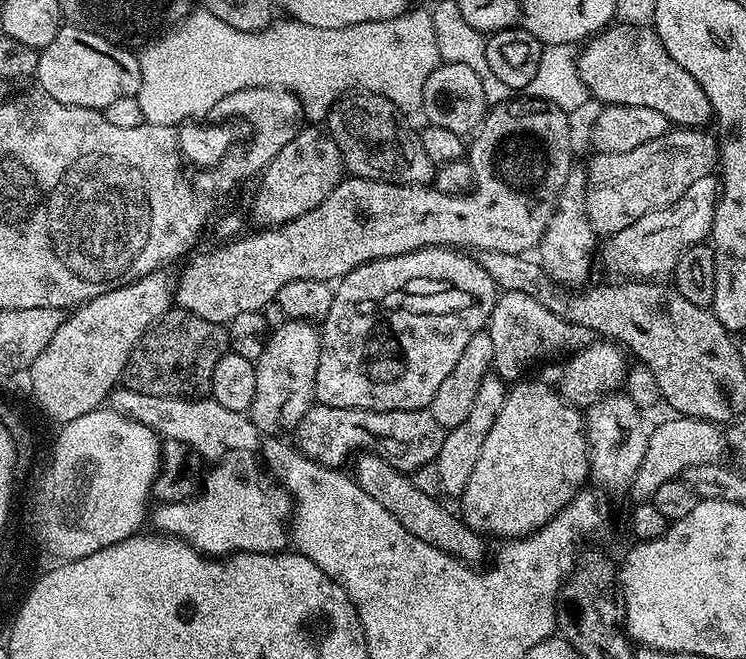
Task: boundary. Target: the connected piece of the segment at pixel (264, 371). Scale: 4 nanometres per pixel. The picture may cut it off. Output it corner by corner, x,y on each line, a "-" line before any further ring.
306,320
284,321
268,333
266,350
256,359
254,402
247,410
254,426
265,434
288,434
300,423
316,400
316,371
320,357
320,332

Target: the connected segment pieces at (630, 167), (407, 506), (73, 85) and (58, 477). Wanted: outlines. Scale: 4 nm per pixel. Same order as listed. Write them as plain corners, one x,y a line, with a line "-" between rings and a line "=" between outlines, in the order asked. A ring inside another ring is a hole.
673,127
654,142
646,142
643,146
634,146
629,152
602,152
593,155
593,160
586,164
588,185
584,209
588,215
590,226
601,237
613,236
618,230
626,230
630,222
638,222
655,208
670,206
686,194
686,186
698,182
698,178
713,175
718,168
718,141
715,135
704,133
700,128
=
362,452
355,457
355,460
354,479
356,483
362,486
362,490
366,490
366,494
370,494
370,498
374,498
374,502
386,506
386,510
390,510
390,514
394,514
394,518
398,518
398,522
402,522
402,526
406,526
406,530
414,534
414,538
422,538
422,542
455,556
456,559
463,560
466,564
476,566
481,563
479,560
484,556
483,542
485,541
481,533
475,532
464,521
463,516
457,514
453,509
452,513
446,505
439,504
436,496
422,494
422,490
414,486
411,475
390,466
386,458
374,452
=
62,26
54,42
39,49
39,54
35,83
40,83
39,91
63,104
103,110
117,98
136,97
140,89
142,74
137,53
111,44
90,30
=
101,406
74,418
68,431
61,436
47,497
43,502
45,532
55,552
64,554
64,562
86,558
106,546
114,546
137,535
146,524
152,484
160,473
161,437
150,426
134,422
115,412
111,406

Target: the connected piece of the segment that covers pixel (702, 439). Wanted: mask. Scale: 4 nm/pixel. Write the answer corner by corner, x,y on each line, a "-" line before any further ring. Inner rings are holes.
677,415
672,419
676,420
664,420
648,433
646,456
632,479
631,491
640,495
637,497
651,498
662,482
683,477
694,466
717,463
723,457
720,455
726,452
726,436
717,425
708,420
695,420
692,416

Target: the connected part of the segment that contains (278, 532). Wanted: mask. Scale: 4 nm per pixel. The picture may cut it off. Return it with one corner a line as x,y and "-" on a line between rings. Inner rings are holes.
224,466
209,467
208,477
203,477
202,487
191,498
176,504
157,503
150,512
153,529
179,536
209,558
233,552
285,551
290,544
286,525
294,511
291,496
283,487
271,488
239,476
232,468
220,467

